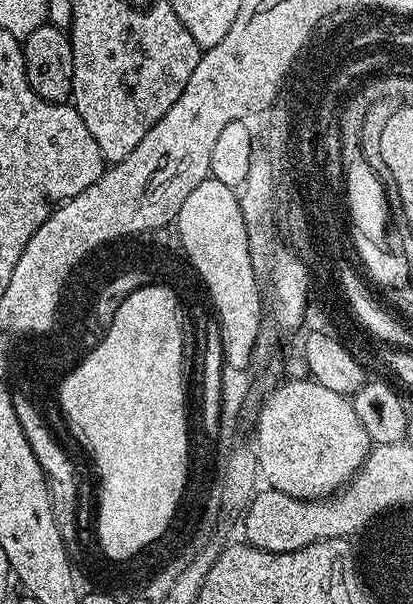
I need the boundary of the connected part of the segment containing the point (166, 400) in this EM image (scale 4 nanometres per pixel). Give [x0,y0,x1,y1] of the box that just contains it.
[60,283,190,554]

